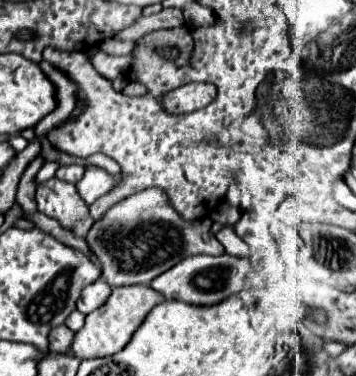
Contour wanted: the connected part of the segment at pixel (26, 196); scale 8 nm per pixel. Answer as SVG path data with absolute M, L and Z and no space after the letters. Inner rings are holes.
M35 158L35 162L31 162L27 168L27 172L23 174L21 178L21 184L19 184L19 194L17 194L17 202L23 206L23 210L27 214L35 214L37 212L37 204L35 204L35 184L33 184L33 178L37 174L37 170L43 166L43 158Z

